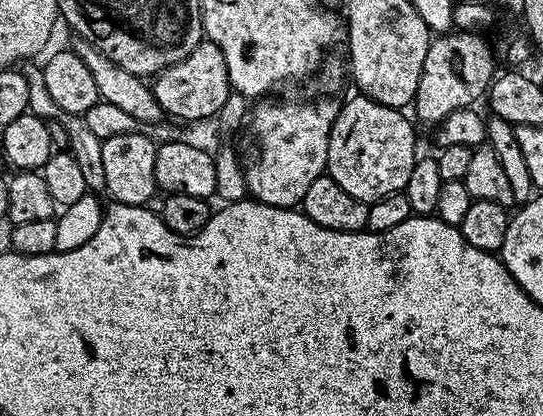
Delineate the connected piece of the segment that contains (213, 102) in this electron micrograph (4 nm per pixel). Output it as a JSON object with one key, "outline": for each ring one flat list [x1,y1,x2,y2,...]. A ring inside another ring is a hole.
{"outline":[[202,39,179,63,170,65,168,69,156,74,151,88,155,99,161,105,166,114,169,113,178,122,201,121,204,117,213,117,231,98,231,86,227,75,227,63,223,59,223,51,208,39],[181,120,181,121,180,121]]}

